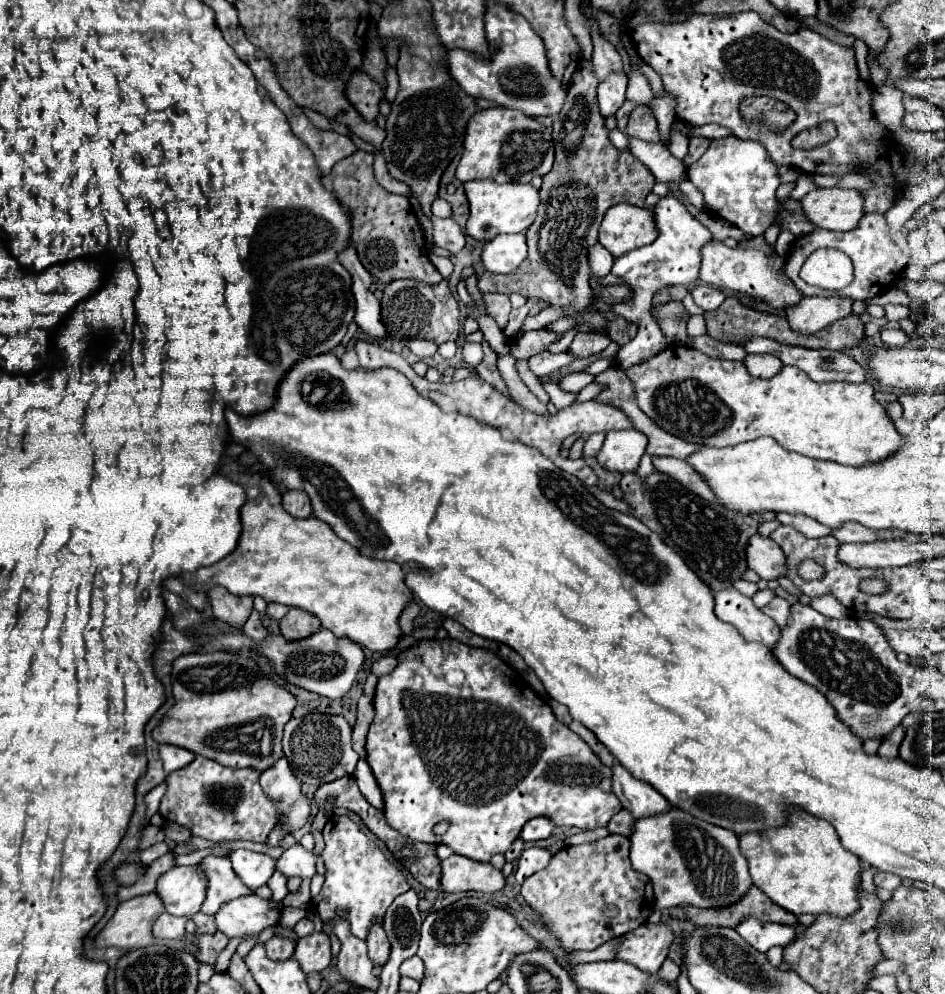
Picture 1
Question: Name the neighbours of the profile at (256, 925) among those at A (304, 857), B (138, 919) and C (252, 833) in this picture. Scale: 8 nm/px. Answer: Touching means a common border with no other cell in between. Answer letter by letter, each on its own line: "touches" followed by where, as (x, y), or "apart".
A: apart
B: apart
C: apart

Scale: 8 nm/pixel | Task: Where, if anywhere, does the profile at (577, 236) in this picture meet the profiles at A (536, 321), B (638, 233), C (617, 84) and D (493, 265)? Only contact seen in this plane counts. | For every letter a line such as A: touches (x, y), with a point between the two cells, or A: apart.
A: touches (561, 306)
B: touches (607, 210)
C: touches (597, 101)
D: touches (526, 240)

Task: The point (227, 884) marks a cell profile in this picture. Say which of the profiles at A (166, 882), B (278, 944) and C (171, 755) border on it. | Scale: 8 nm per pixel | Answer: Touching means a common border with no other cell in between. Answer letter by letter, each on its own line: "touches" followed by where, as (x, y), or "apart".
A: touches (206, 884)
B: apart
C: apart

